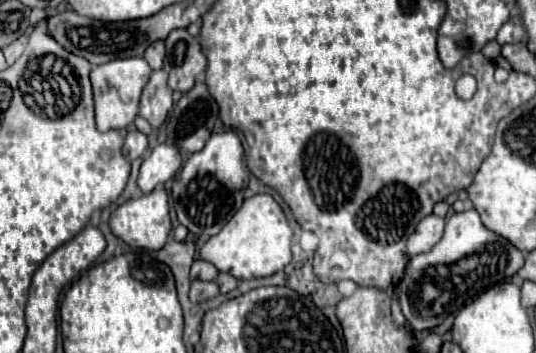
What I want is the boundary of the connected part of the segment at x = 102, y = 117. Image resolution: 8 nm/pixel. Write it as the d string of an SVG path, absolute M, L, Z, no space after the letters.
M144 58L110 60L108 64L100 64L90 70L90 82L92 82L94 106L96 106L96 126L100 132L124 130L130 122L134 122L134 118L138 116L140 94L150 74L152 74L152 68Z

